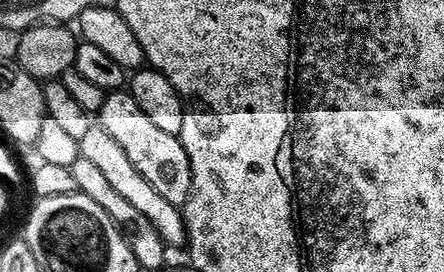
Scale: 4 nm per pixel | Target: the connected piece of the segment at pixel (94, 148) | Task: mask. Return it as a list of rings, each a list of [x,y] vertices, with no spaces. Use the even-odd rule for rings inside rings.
[[[94,123],[79,143],[80,155],[90,159],[90,163],[95,163],[100,168],[102,176],[110,182],[110,187],[114,187],[114,191],[118,191],[118,195],[122,195],[122,199],[126,199],[126,203],[134,206],[134,211],[138,211],[141,218],[156,230],[156,234],[160,236],[165,246],[183,246],[185,244],[183,212],[174,203],[162,199],[162,195],[158,195],[158,191],[154,191],[154,187],[150,187],[150,183],[146,183],[145,177],[138,172],[138,167],[134,167],[134,163],[130,163],[126,151],[122,151],[120,144],[99,123]]]

